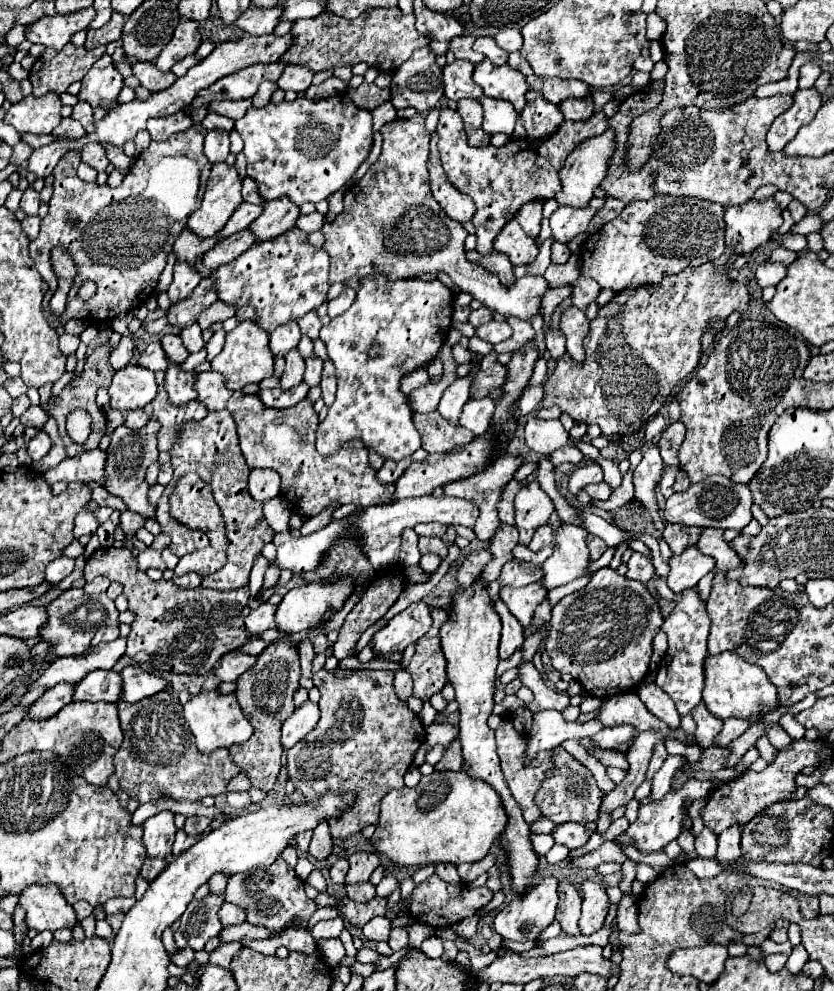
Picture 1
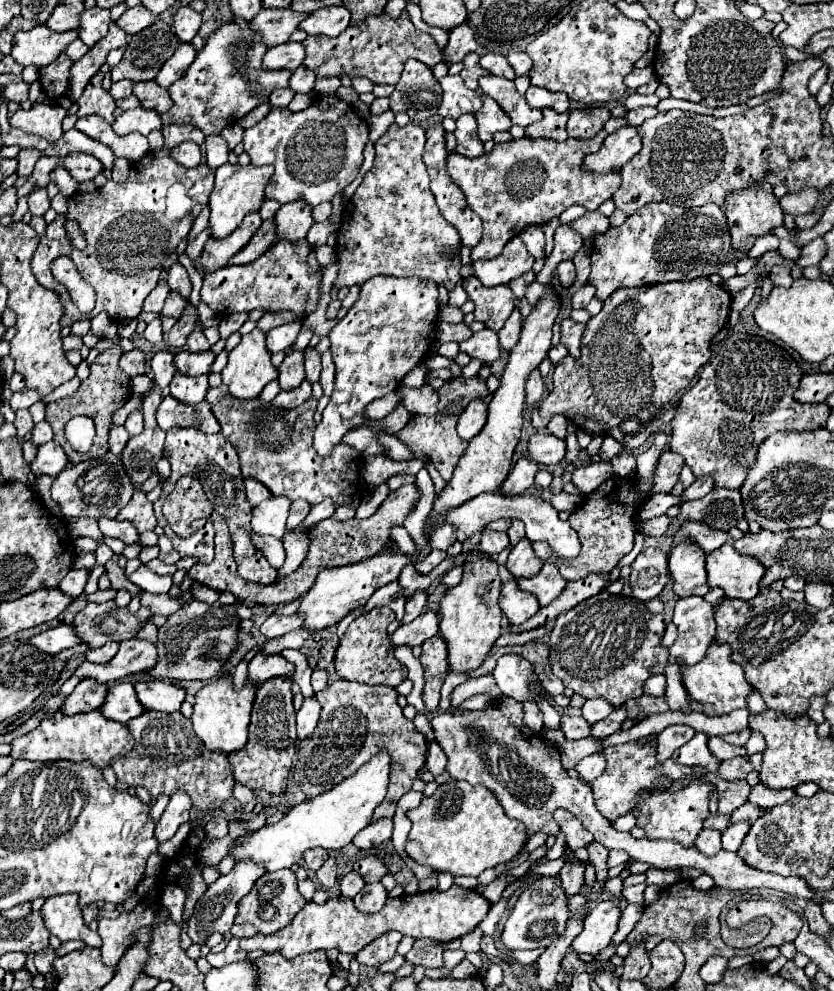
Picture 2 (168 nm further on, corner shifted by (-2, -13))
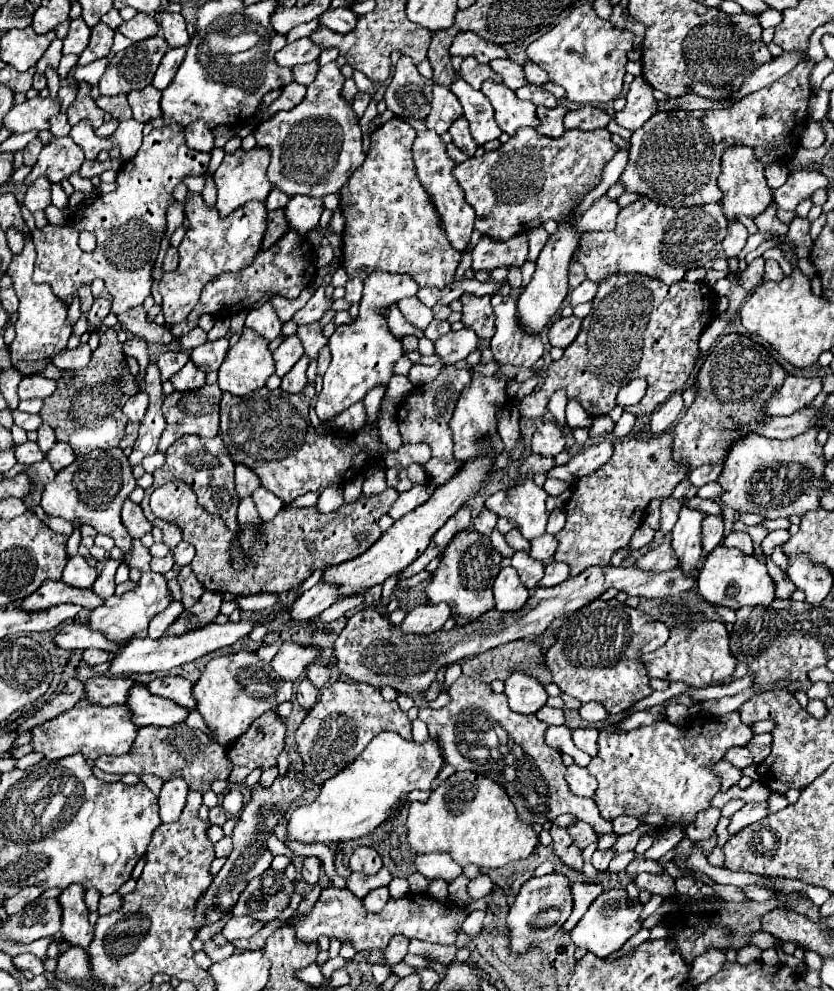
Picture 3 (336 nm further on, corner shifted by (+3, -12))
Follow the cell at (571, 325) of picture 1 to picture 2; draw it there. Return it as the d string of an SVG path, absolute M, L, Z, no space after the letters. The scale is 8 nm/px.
M566 318L562 320L560 328L562 328L562 344L568 348L572 358L580 358L580 340L586 324L576 324L572 318Z

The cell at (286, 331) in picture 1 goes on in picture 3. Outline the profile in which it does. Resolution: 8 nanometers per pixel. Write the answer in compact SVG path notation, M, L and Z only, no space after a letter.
M263 303L259 307L255 307L253 311L249 311L245 325L253 331L257 331L259 335L263 335L267 341L273 341L275 337L281 335L281 321L275 313L275 307L271 303Z

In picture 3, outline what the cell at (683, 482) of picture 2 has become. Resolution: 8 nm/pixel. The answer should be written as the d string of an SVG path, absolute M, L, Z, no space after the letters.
M683 479L677 487L675 487L675 491L673 491L673 497L675 499L693 499L697 495L697 487L695 485L691 485L689 483L689 479Z

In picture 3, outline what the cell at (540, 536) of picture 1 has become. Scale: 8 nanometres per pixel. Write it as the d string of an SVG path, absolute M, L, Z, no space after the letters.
M543 535L543 537L535 537L531 541L531 557L539 559L539 561L547 561L555 555L557 551L557 539L553 535Z

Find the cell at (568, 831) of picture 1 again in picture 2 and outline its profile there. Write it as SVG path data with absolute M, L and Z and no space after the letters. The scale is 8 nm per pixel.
M590 842L586 846L588 850L588 856L590 856L590 862L596 866L596 876L598 876L598 882L604 882L606 880L606 874L608 874L608 866L606 866L606 858L608 858L608 850L596 842Z

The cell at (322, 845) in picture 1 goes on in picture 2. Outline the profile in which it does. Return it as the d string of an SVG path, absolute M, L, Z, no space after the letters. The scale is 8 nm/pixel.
M326 858L326 862L322 864L322 868L316 872L316 878L318 878L318 882L324 888L334 886L338 882L338 878L336 878L336 860L334 858Z

